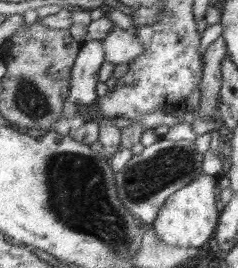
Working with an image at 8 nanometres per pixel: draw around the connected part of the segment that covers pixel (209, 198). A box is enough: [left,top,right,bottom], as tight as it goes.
[151,173,221,248]

